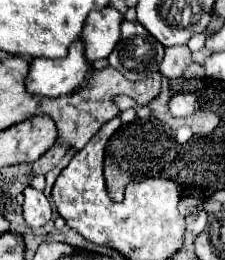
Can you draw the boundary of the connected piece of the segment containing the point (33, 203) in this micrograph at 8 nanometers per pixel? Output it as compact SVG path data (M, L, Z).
M32 186L24 188L24 220L32 228L42 228L52 218L52 206L44 192L34 190Z

